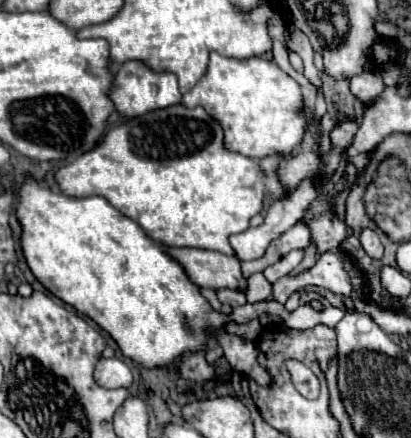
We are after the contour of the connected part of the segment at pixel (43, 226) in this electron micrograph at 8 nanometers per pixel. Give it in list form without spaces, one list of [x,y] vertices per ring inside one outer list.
[[[28,175],[22,187],[16,191],[18,209],[16,219],[22,227],[20,243],[26,257],[26,263],[34,277],[58,299],[72,305],[78,313],[88,315],[96,321],[110,337],[118,343],[122,353],[144,367],[162,367],[172,365],[178,355],[184,351],[198,351],[206,343],[206,331],[224,327],[228,321],[248,323],[256,317],[274,315],[290,329],[310,329],[318,323],[334,327],[338,319],[342,319],[344,311],[328,305],[324,311],[314,311],[310,305],[300,305],[296,311],[286,311],[278,301],[260,301],[256,305],[244,305],[234,309],[230,315],[214,311],[208,301],[200,295],[198,287],[188,279],[186,271],[174,261],[166,249],[152,241],[132,219],[124,217],[118,209],[114,209],[104,197],[68,197],[60,191],[52,191],[48,185],[36,181]]]

